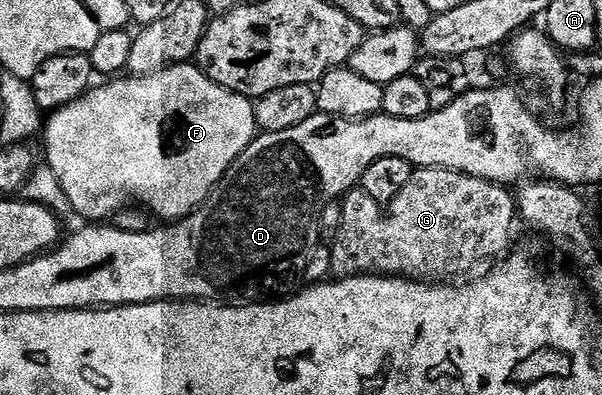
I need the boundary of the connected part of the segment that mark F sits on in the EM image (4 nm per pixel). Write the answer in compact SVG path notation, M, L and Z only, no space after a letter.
M194 62L176 63L175 66L167 67L164 71L158 71L152 75L115 77L104 83L107 83L104 87L96 86L67 107L60 107L59 110L50 112L46 116L45 126L41 131L41 140L43 139L44 145L47 146L46 166L50 167L57 181L61 181L61 189L65 189L65 197L69 197L72 212L76 216L79 214L83 221L110 220L128 205L142 205L152 216L160 215L163 218L160 220L163 221L183 219L210 197L212 189L219 184L221 177L229 169L229 165L233 165L233 161L237 161L239 154L255 140L257 128L254 102L246 95L238 95L236 91L217 85Z

